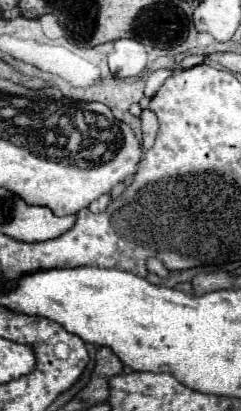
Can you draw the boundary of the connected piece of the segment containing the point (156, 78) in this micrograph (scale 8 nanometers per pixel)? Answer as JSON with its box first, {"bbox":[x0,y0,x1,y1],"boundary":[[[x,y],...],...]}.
{"bbox":[146,69,174,97],"boundary":[[[160,69],[160,71],[154,71],[148,75],[148,81],[146,81],[146,97],[152,97],[156,95],[156,91],[162,87],[162,83],[174,75],[174,69]]]}

